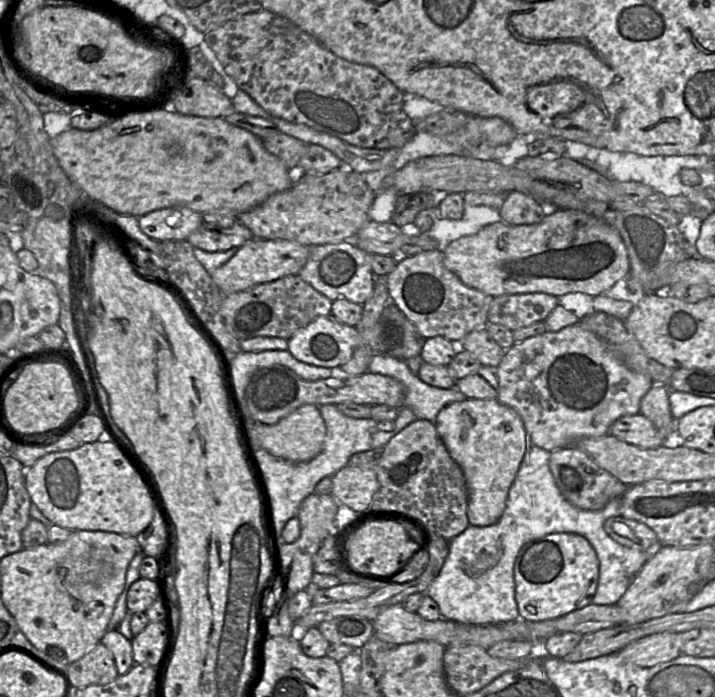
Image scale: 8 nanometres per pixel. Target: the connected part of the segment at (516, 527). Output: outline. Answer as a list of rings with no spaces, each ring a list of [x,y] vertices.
[[[530,444],[519,471],[510,487],[505,511],[494,525],[469,527],[449,541],[449,554],[439,575],[428,587],[429,595],[439,606],[441,617],[465,625],[487,625],[512,622],[520,618],[516,599],[514,565],[521,548],[528,542],[552,533],[573,533],[585,537],[596,551],[599,560],[599,581],[592,600],[594,605],[615,605],[628,589],[633,578],[649,559],[652,552],[623,546],[613,540],[604,530],[607,519],[620,516],[621,500],[611,500],[598,511],[581,510],[569,503],[560,492],[549,467],[549,451]]]

